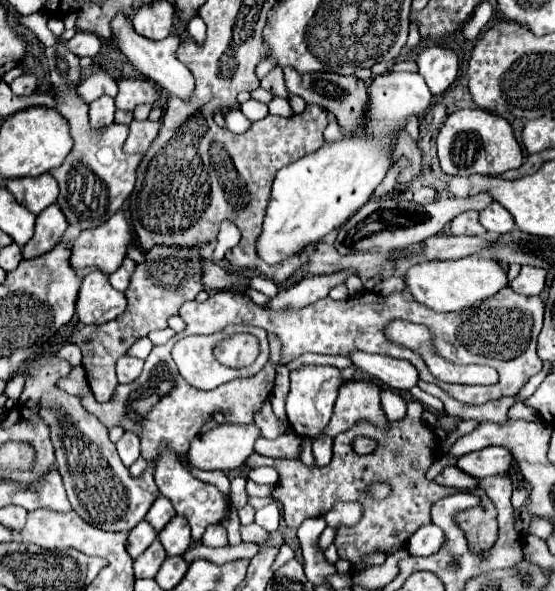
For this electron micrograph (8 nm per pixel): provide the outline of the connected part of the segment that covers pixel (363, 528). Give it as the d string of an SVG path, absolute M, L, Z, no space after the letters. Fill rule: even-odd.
M408 399L408 403L406 403L406 417L400 419L400 421L388 423L388 429L380 429L380 427L372 425L370 421L356 423L354 427L350 427L348 431L340 433L334 439L334 457L332 457L332 461L326 467L306 467L300 459L272 459L272 457L264 457L264 455L258 455L258 453L252 453L246 459L246 465L248 467L270 465L270 467L274 467L278 471L280 479L274 485L272 499L276 499L280 503L282 517L284 517L286 525L292 527L292 529L298 529L302 525L302 521L308 519L308 515L324 515L336 501L360 501L364 505L364 515L362 515L360 523L354 525L354 527L340 527L338 533L336 533L336 541L334 543L338 547L340 559L350 561L350 565L356 571L364 571L366 569L366 565L364 565L364 557L366 555L370 555L370 553L386 553L388 555L388 553L394 553L398 549L404 549L406 541L410 539L410 535L418 527L430 523L430 507L438 499L442 499L446 495L452 495L452 493L462 493L460 489L442 487L436 481L428 481L426 479L426 471L434 463L434 455L438 453L438 439L432 433L430 425L426 425L422 421L422 413L424 413L424 405L418 403L416 399ZM356 435L370 435L370 437L378 439L378 449L374 453L370 453L370 455L356 455L352 451L352 447L350 447L350 443L352 443L352 439ZM372 481L386 481L392 487L392 493L386 497L386 501L372 501L366 495L366 485L372 483Z

